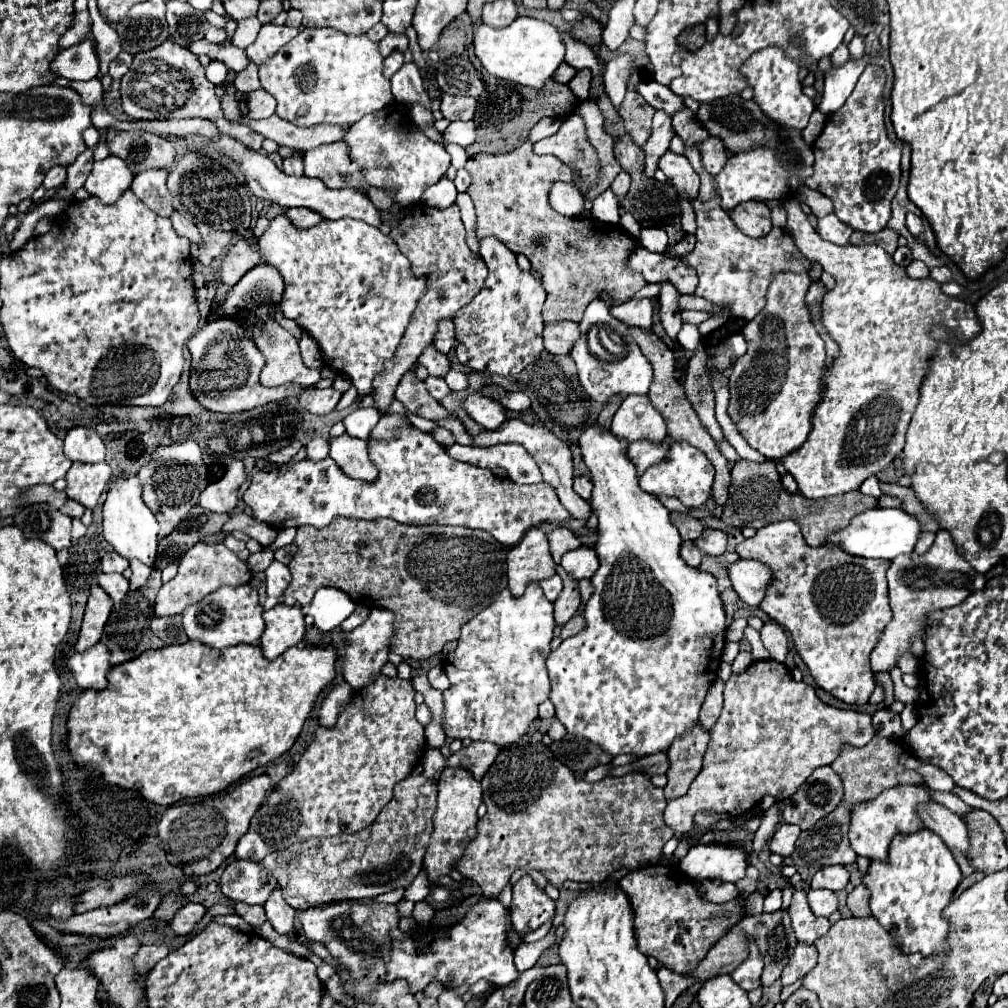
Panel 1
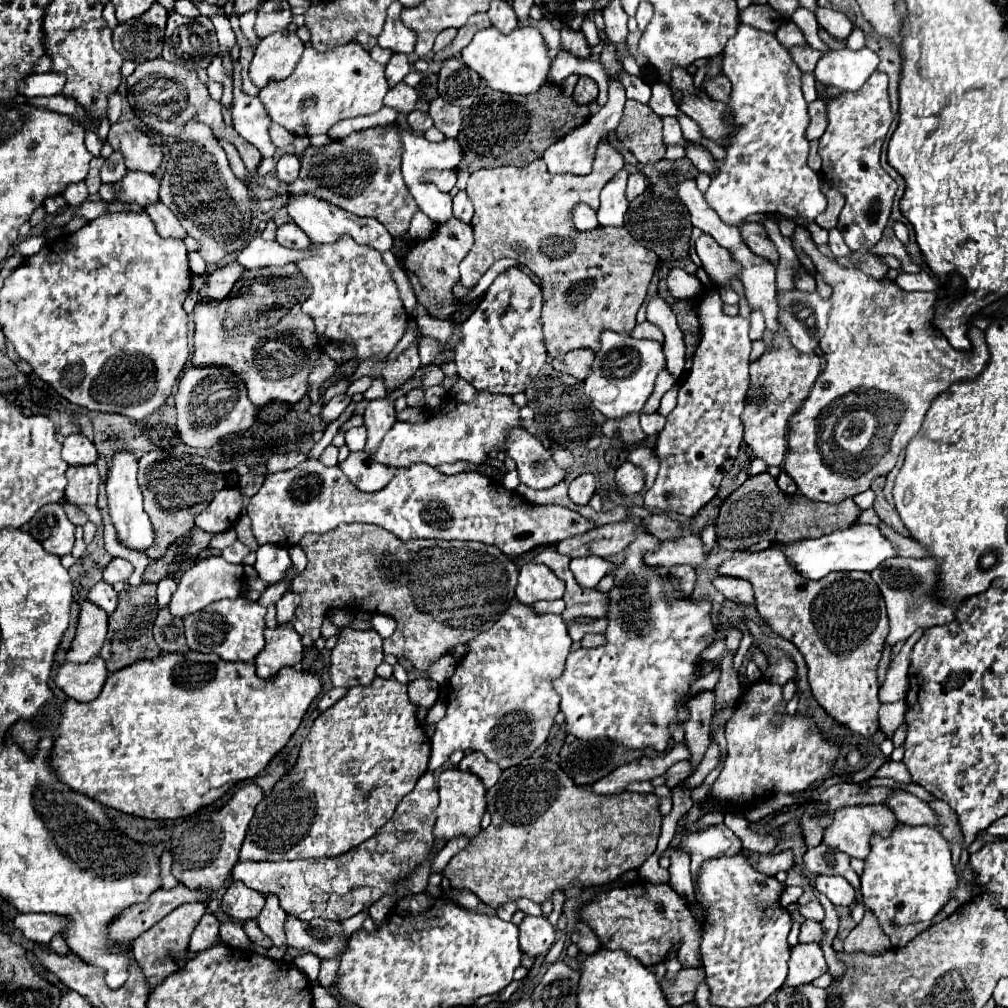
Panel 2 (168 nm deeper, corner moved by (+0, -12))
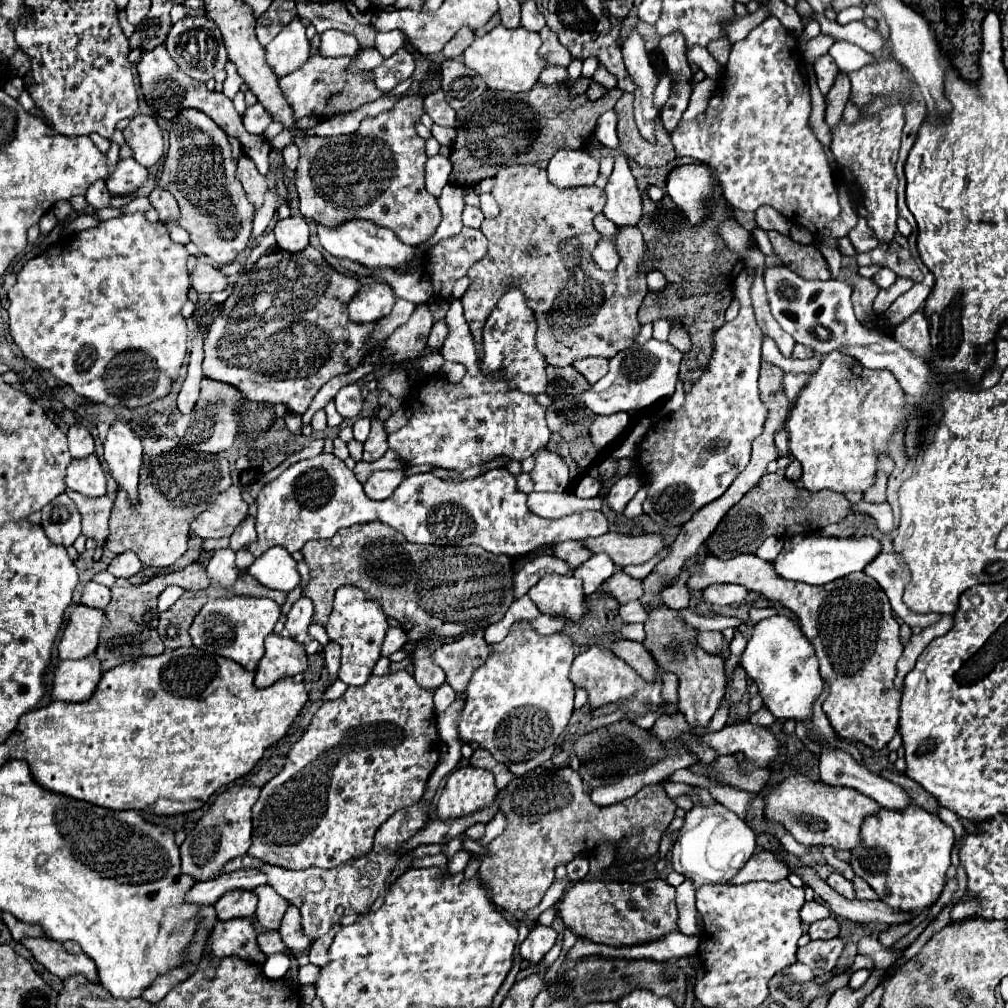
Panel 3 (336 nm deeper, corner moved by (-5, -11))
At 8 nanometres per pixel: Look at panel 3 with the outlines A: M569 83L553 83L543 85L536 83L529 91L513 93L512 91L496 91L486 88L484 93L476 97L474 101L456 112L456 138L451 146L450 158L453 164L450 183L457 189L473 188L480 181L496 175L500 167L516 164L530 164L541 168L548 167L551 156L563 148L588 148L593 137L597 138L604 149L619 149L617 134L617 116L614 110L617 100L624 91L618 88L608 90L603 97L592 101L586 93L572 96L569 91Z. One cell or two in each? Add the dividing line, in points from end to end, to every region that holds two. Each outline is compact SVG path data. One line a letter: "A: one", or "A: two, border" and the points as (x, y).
A: two, border (613, 109), (607, 110), (596, 121), (593, 130), (594, 136)

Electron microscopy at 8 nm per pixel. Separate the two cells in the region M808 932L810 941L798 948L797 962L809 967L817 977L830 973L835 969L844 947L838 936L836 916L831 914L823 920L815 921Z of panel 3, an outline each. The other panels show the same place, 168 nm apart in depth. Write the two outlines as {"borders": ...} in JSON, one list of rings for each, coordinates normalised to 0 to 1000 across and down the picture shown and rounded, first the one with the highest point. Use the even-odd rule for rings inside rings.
{"borders":[[[[824,907],[816,913],[809,914],[803,920],[802,925],[804,933],[820,933],[831,930],[832,918],[830,917],[829,909]]],[[[832,929],[820,933],[804,933],[798,939],[792,940],[790,951],[813,969],[828,961],[836,939]]]]}

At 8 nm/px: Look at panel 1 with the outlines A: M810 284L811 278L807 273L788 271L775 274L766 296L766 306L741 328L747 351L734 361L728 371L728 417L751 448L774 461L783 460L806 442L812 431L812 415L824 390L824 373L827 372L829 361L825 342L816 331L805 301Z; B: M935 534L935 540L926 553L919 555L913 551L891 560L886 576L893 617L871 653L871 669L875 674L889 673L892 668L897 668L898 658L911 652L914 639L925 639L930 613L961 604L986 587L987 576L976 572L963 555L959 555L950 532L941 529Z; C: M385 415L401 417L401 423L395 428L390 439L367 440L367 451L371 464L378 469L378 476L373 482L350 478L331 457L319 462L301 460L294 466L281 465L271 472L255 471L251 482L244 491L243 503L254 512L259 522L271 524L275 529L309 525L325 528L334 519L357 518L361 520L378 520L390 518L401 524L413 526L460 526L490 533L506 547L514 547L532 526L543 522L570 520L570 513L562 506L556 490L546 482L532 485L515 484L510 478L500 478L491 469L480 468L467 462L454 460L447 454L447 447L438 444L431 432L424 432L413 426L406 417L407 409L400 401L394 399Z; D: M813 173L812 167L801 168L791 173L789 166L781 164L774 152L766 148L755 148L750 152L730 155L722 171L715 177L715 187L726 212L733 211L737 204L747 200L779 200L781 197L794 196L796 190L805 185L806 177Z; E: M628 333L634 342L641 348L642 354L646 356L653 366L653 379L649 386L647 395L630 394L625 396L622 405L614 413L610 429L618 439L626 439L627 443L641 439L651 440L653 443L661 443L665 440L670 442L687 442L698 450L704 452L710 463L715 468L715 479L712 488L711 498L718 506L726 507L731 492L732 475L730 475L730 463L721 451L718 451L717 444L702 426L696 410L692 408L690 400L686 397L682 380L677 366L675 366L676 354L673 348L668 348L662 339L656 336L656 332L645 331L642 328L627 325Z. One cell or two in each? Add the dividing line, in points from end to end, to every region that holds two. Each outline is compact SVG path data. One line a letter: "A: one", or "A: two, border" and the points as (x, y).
A: one
B: one
C: one
D: one
E: two, border (647, 394), (649, 402), (664, 420), (668, 439)

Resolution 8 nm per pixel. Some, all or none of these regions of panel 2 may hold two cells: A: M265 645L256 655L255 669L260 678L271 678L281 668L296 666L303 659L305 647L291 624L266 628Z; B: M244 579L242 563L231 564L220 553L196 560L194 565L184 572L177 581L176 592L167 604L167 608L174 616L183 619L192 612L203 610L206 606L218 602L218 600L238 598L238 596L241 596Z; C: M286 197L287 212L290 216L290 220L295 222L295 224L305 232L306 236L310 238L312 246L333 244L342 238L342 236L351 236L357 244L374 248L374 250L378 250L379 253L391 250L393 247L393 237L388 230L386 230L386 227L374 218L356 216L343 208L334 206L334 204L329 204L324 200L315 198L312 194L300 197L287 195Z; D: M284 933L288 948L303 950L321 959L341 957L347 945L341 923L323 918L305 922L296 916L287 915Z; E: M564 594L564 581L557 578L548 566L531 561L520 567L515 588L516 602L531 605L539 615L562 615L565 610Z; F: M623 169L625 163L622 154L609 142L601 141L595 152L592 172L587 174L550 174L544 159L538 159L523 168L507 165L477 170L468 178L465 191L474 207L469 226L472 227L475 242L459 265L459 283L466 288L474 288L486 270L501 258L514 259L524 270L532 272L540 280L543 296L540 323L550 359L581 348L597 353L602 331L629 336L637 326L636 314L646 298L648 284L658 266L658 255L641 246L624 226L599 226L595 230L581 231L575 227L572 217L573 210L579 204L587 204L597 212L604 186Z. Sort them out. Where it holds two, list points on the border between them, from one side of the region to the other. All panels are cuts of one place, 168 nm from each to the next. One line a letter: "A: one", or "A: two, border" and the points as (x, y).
A: one
B: one
C: one
D: one
E: two, border (562, 599), (543, 599), (530, 604)
F: one

